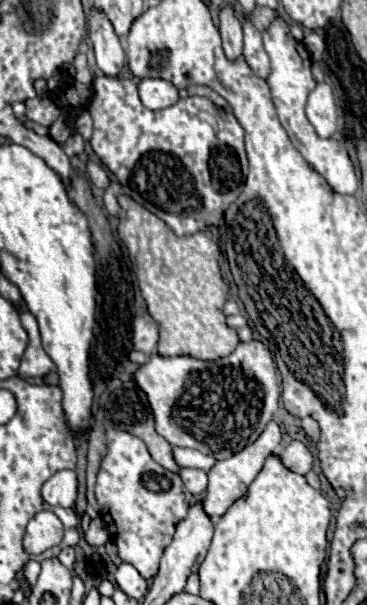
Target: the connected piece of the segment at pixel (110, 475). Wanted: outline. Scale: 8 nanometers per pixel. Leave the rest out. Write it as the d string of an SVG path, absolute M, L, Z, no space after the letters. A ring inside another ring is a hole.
M109 430L107 440L109 452L101 462L95 488L101 518L119 548L121 560L133 564L145 580L151 580L159 570L159 560L171 542L175 524L185 518L189 508L183 480L177 472L159 466L137 436L123 430Z

